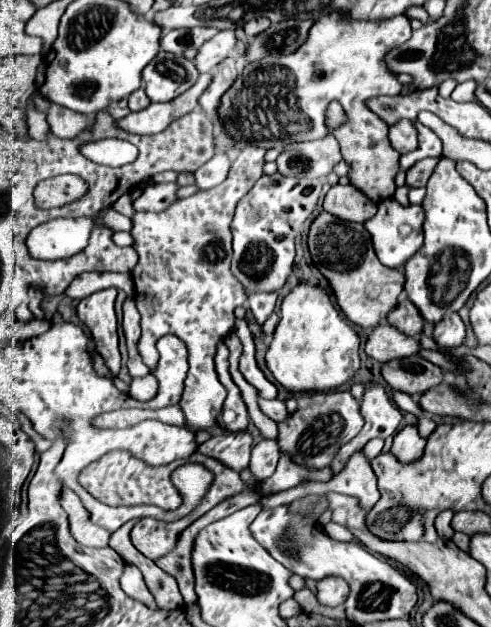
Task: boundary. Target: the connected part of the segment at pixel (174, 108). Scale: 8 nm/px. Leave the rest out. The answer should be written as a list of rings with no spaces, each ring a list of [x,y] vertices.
[[[200,74],[198,82],[178,98],[162,104],[150,104],[146,110],[140,110],[140,112],[130,112],[126,118],[118,120],[118,126],[134,134],[158,134],[166,130],[170,122],[174,122],[176,118],[196,108],[200,94],[210,86],[210,80],[212,80],[212,74]]]

